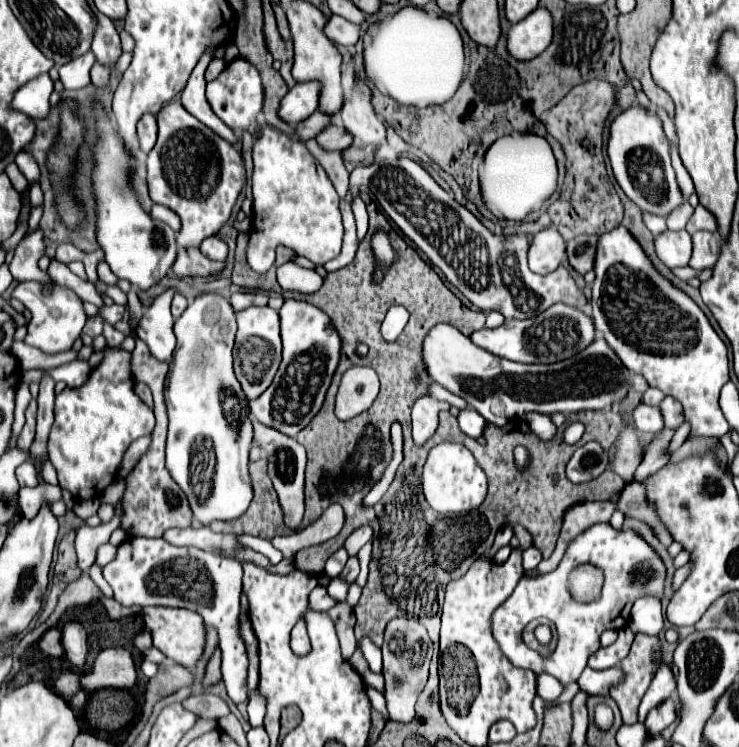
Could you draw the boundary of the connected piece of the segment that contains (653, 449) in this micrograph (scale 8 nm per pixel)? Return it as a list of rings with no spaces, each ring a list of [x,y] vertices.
[[[665,428],[665,430],[653,440],[653,444],[647,448],[647,452],[645,452],[645,456],[643,456],[643,462],[641,462],[639,468],[635,470],[633,482],[643,482],[647,476],[655,474],[657,470],[661,470],[661,468],[667,464],[669,456],[665,454],[665,448],[667,448],[671,436],[673,436],[673,430],[667,430],[667,428]]]

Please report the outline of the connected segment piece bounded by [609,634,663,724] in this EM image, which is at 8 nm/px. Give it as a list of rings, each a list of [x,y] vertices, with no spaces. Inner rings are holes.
[[[635,634],[629,656],[619,664],[623,672],[623,680],[609,688],[609,696],[617,702],[623,724],[637,722],[639,702],[649,688],[655,672],[661,666],[661,642],[657,636]]]

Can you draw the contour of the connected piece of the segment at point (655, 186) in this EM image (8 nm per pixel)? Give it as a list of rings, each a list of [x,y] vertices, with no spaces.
[[[633,106],[619,114],[611,124],[611,138],[607,150],[619,186],[643,212],[667,218],[673,210],[687,202],[671,166],[669,140],[663,134],[661,120],[653,110]]]

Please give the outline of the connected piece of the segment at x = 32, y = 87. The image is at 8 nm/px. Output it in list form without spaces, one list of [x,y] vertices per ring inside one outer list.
[[[48,73],[41,74],[17,90],[13,98],[13,106],[31,118],[45,120],[51,112],[51,104],[49,104],[51,92],[53,92],[53,80],[49,78]]]

